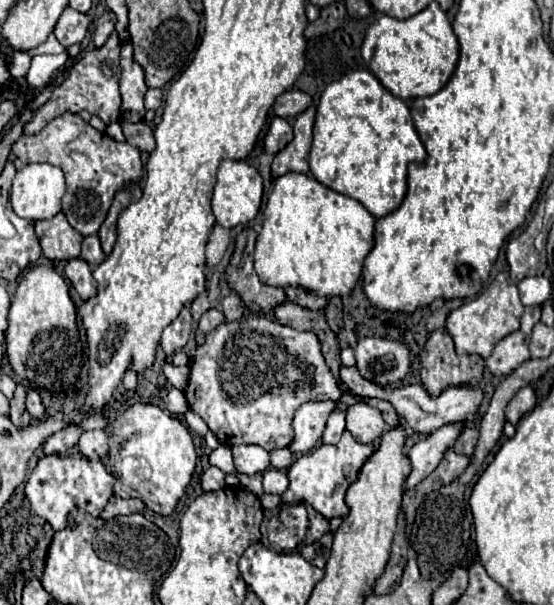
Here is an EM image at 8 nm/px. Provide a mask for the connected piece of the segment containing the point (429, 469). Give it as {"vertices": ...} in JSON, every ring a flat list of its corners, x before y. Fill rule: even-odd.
{"vertices":[[464,424,442,426,442,428,434,430,428,438,416,442,412,448,406,450,406,458,412,464,412,472,404,482,404,490,414,488,418,482,422,482,426,476,430,476,436,470,444,452,454,444,454,440,462,428,464,428]]}

